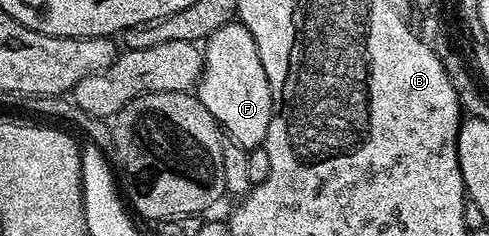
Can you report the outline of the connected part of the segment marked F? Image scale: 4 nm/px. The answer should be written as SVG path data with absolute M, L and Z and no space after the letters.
M233 20L211 34L203 43L202 49L204 71L194 87L196 97L202 104L206 104L206 112L214 116L221 131L234 139L242 149L250 151L256 146L264 145L272 119L272 89L270 80L266 80L266 68L262 68L262 59L258 56L258 44L254 44L254 36L250 36L250 32L241 22Z

